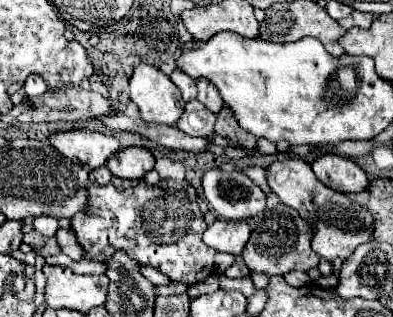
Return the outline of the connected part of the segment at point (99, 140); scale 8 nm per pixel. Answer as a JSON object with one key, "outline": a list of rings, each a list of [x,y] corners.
{"outline":[[[90,129],[58,131],[50,135],[50,143],[70,161],[88,165],[90,169],[98,169],[106,165],[108,157],[120,149],[116,137],[108,137],[104,133]]]}

